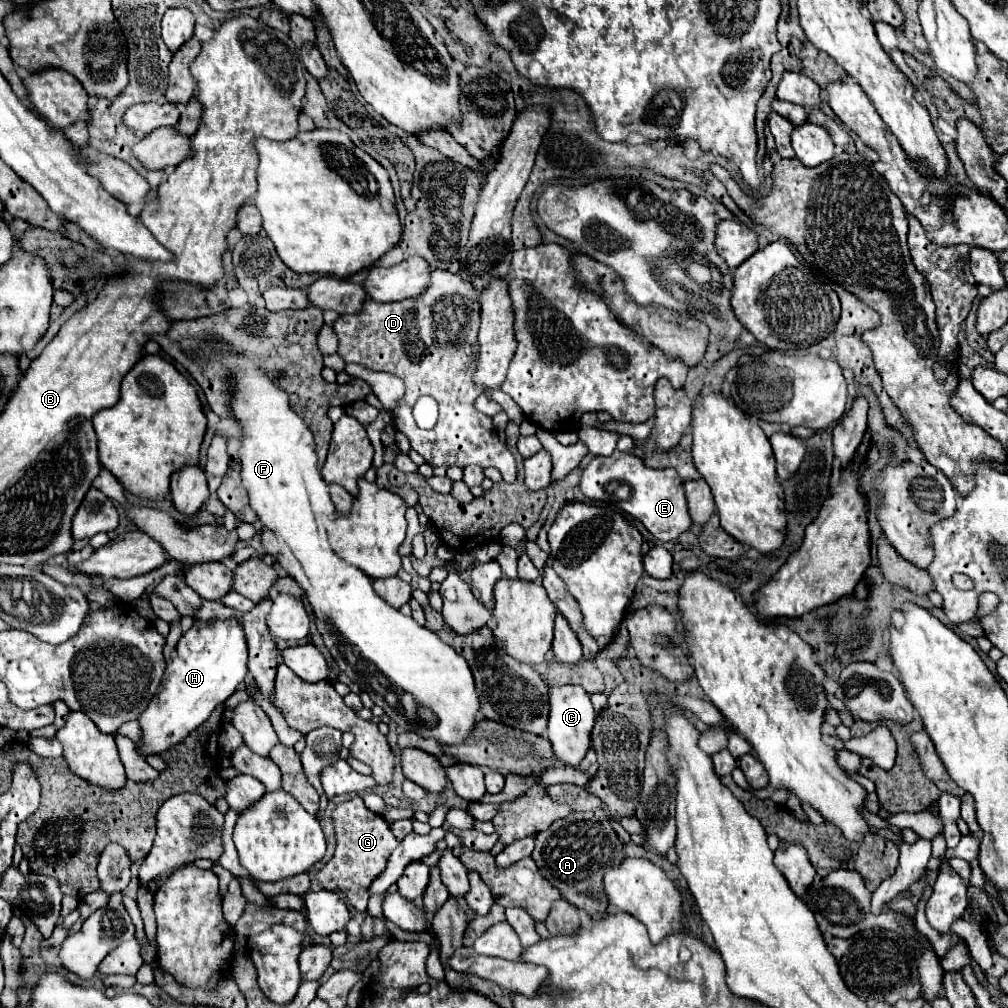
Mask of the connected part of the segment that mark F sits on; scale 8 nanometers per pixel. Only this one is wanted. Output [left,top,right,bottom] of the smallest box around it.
[224,355,478,745]

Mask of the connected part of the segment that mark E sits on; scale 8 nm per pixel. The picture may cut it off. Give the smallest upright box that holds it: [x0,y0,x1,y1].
[580,449,692,541]

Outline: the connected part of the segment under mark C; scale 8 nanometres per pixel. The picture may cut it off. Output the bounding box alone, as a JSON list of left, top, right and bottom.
[548,685,596,769]

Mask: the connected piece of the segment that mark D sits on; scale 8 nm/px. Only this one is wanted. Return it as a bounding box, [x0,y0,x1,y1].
[334,271,516,483]

